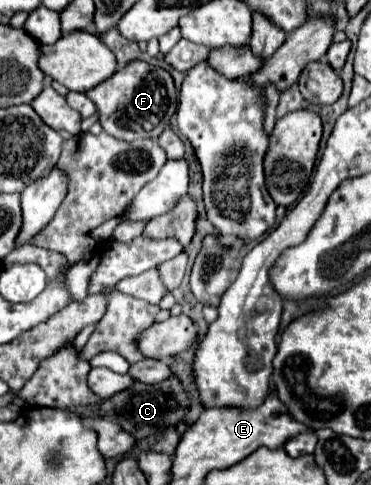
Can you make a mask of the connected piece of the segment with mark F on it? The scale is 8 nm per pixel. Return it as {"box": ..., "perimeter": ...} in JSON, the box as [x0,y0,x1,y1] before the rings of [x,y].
{"box":[86,60,178,142],"perimeter":[[[144,60],[128,62],[124,68],[116,70],[108,80],[94,86],[86,94],[96,104],[102,128],[114,138],[126,142],[134,142],[138,138],[158,138],[178,108],[174,80],[168,70]]]}

